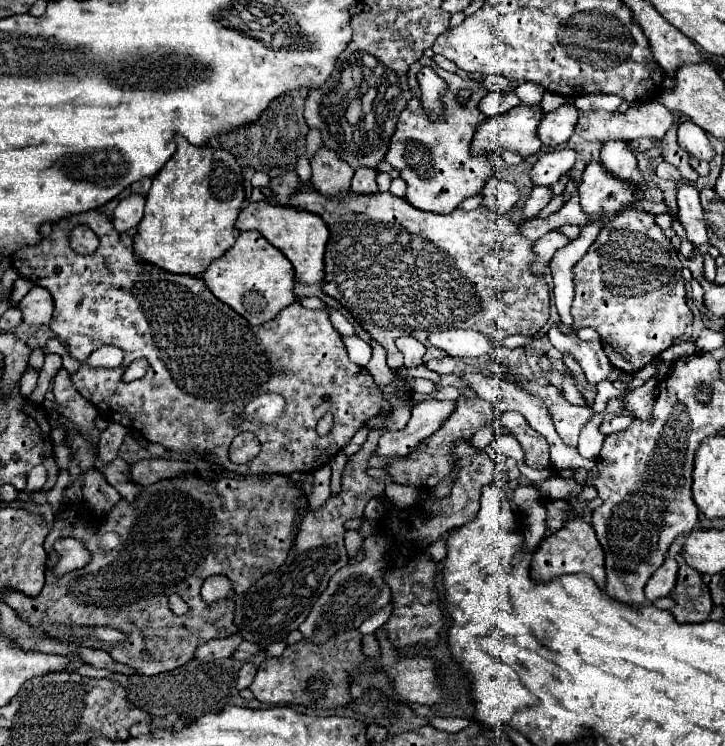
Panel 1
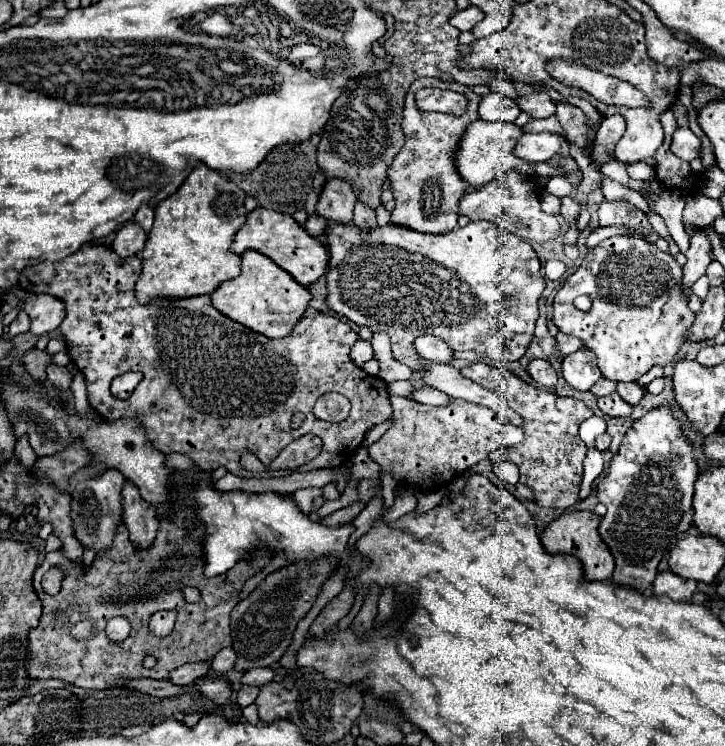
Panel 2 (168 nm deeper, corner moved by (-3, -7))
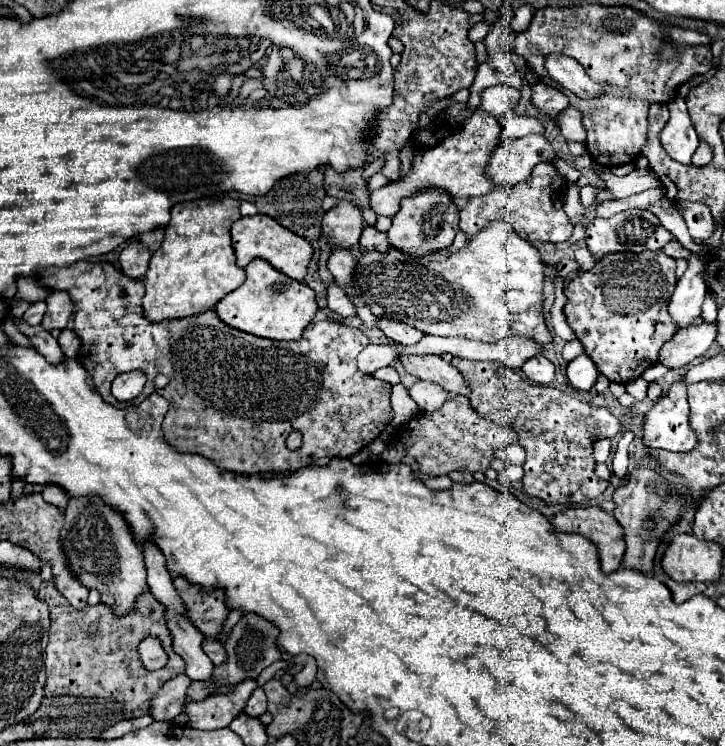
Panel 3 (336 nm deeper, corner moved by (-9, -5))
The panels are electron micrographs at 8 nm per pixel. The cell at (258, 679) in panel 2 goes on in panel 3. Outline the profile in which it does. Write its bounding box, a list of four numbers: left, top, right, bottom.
[186,678,258,730]

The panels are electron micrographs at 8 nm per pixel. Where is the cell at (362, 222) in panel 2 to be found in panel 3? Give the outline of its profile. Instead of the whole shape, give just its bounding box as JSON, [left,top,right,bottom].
[360,226,390,250]

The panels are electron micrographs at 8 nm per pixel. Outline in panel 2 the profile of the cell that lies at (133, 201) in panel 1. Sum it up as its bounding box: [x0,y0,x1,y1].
[112,222,146,258]

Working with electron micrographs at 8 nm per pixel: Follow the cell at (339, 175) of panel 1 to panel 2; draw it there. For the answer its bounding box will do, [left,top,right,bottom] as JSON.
[316,180,356,224]

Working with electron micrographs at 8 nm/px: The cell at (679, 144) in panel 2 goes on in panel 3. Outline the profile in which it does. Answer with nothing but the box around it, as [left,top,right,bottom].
[662,96,698,164]

